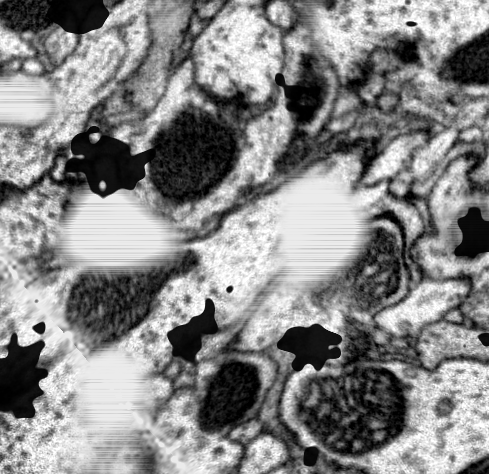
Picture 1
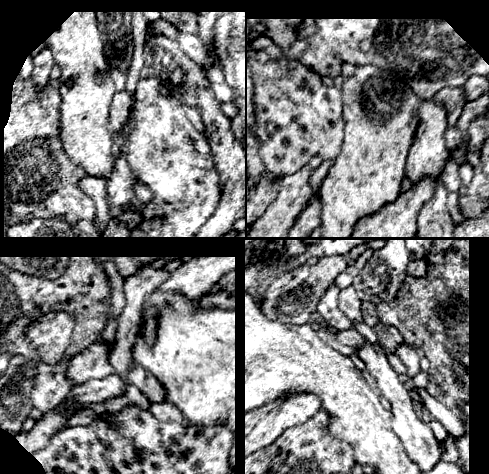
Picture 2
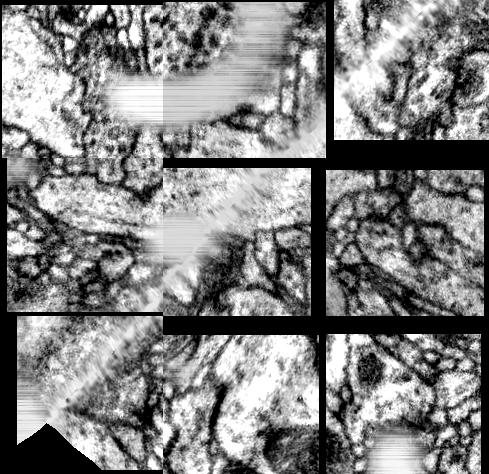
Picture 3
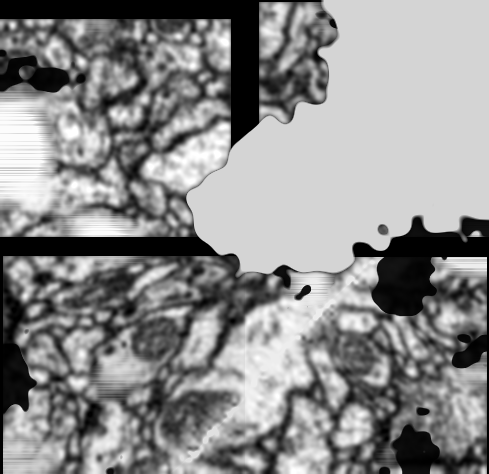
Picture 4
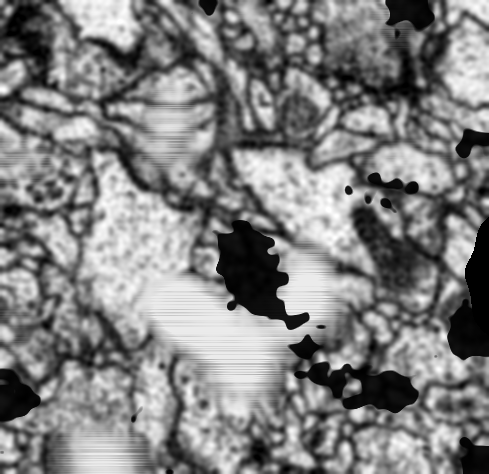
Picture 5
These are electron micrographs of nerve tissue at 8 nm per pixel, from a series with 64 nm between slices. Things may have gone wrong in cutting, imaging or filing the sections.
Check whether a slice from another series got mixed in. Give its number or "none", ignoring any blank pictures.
1

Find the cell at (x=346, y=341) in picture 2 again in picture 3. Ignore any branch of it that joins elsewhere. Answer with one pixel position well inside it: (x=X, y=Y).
(x=137, y=275)

